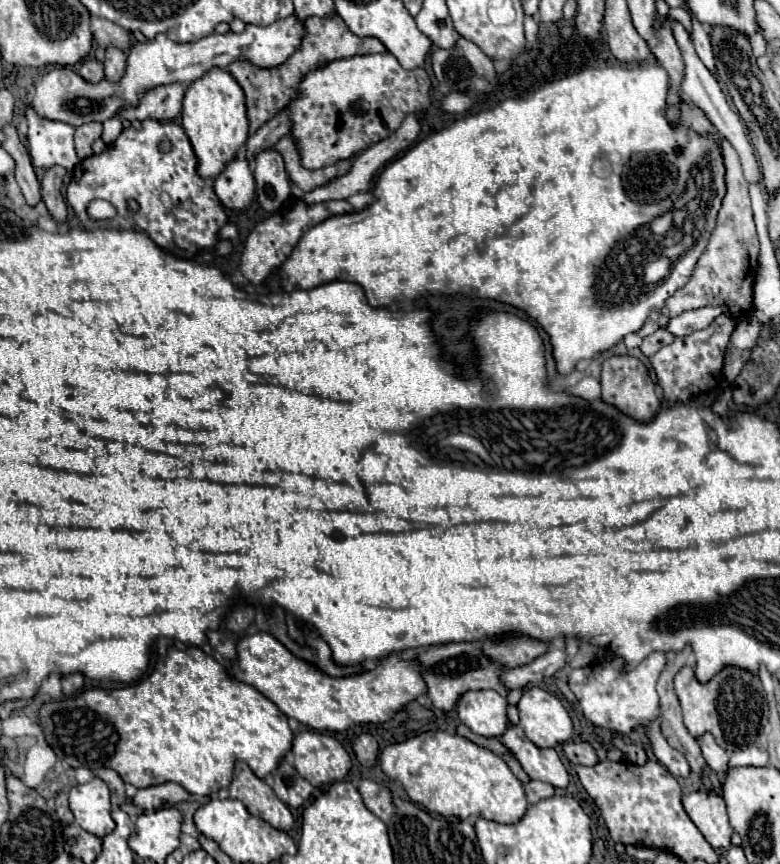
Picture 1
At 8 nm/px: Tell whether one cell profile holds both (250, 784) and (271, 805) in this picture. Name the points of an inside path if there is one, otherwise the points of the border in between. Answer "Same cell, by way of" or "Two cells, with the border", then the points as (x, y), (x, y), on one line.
Same cell, by way of (258, 786)

